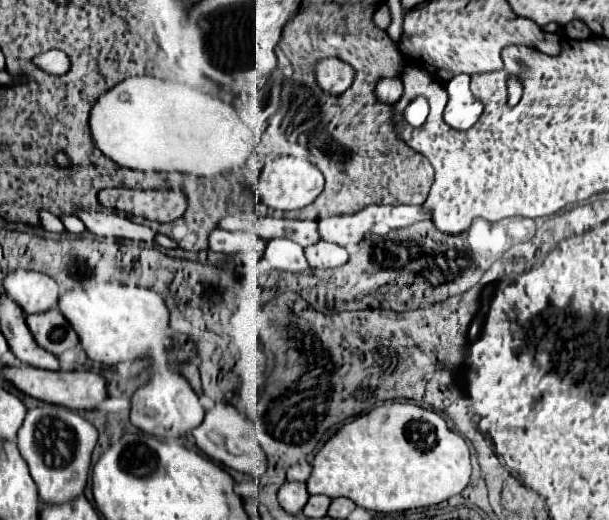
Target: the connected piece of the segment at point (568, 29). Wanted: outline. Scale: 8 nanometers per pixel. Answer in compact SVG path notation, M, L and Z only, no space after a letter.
M580 20L568 22L568 24L564 26L564 34L566 34L568 38L576 38L576 40L582 40L582 38L590 38L590 36L592 36L590 30L588 30L588 26L586 26L584 22L580 22Z

